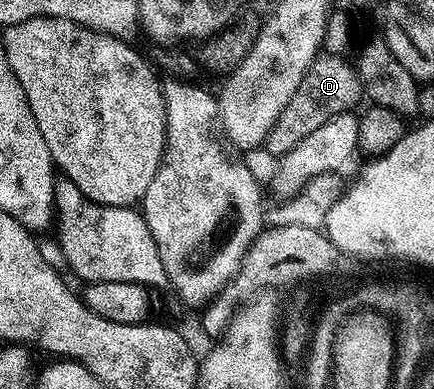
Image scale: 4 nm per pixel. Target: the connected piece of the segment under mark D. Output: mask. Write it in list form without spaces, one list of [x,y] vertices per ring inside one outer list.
[[[320,53],[309,65],[297,93],[293,93],[293,101],[285,105],[281,117],[273,125],[271,132],[267,134],[265,151],[274,157],[282,157],[301,141],[309,137],[316,129],[321,129],[330,119],[338,115],[348,114],[359,103],[363,95],[363,86],[359,83],[359,72],[354,66],[347,64],[348,60],[342,55],[330,55]]]

